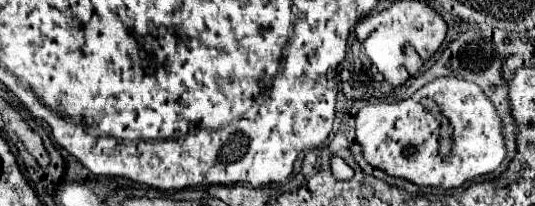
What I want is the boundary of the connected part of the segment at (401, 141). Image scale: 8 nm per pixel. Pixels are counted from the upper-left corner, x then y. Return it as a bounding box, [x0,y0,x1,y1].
[356,76,506,190]

